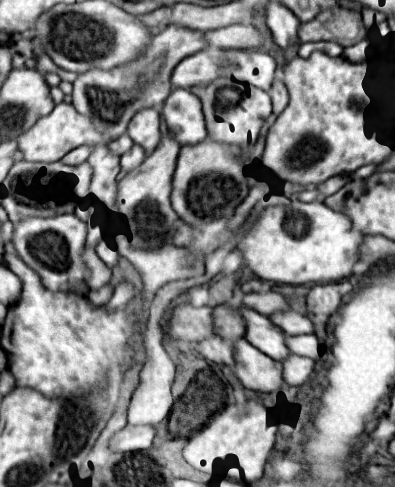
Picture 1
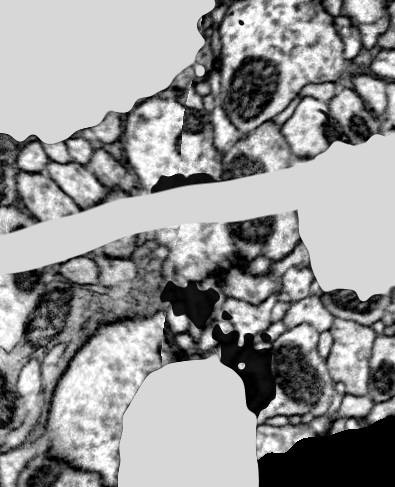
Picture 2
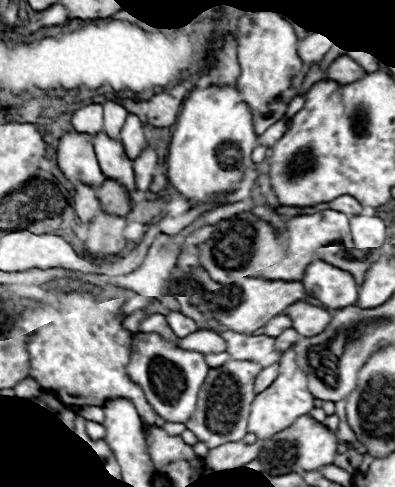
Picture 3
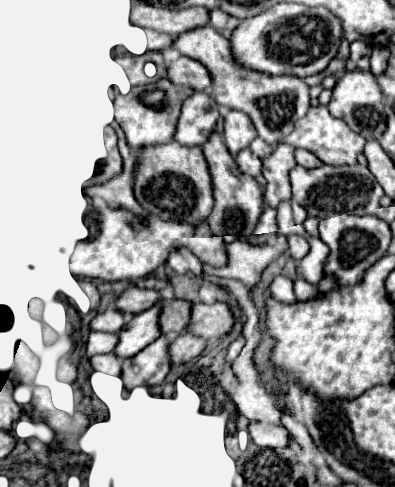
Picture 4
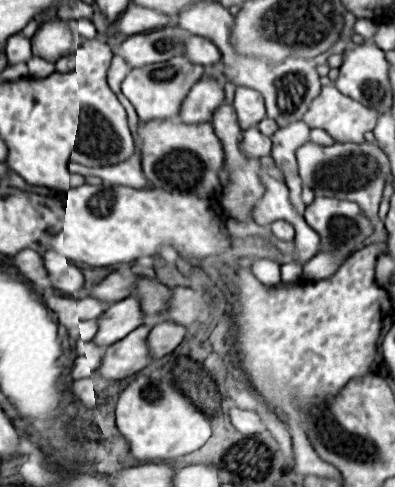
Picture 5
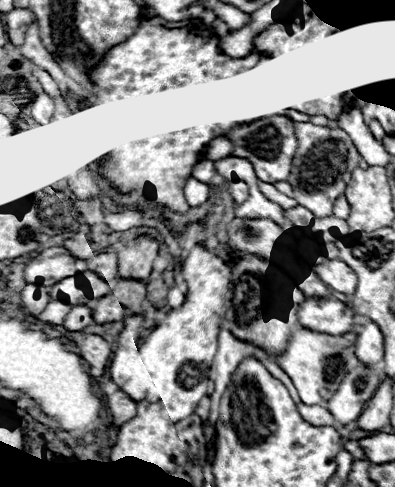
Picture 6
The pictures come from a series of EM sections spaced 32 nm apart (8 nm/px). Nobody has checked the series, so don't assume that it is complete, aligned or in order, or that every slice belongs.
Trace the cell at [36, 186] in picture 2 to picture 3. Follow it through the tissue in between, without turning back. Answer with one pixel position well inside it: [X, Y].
[75, 160]

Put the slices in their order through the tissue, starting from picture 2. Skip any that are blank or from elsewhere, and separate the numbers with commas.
2, 5, 6, 4, 1, 3

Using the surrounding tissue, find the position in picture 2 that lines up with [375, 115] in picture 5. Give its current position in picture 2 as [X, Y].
[361, 389]

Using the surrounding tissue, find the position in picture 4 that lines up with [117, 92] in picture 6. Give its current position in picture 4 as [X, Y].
[310, 376]

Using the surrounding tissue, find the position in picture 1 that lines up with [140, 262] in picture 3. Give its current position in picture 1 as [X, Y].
[171, 282]

